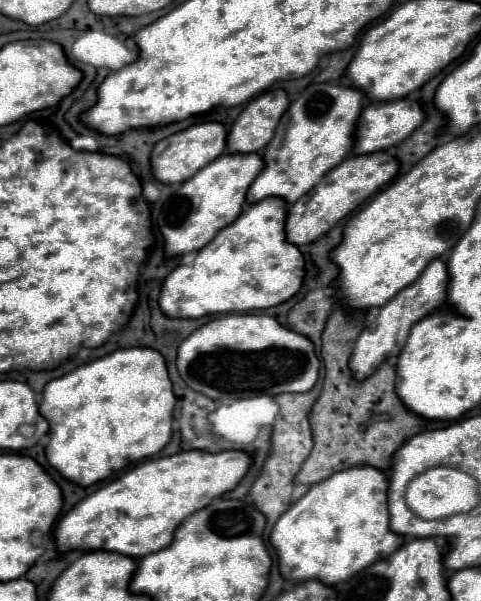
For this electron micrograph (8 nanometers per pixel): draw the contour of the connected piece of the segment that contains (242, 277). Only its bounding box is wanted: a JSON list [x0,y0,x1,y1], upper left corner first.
[158,197,304,319]

